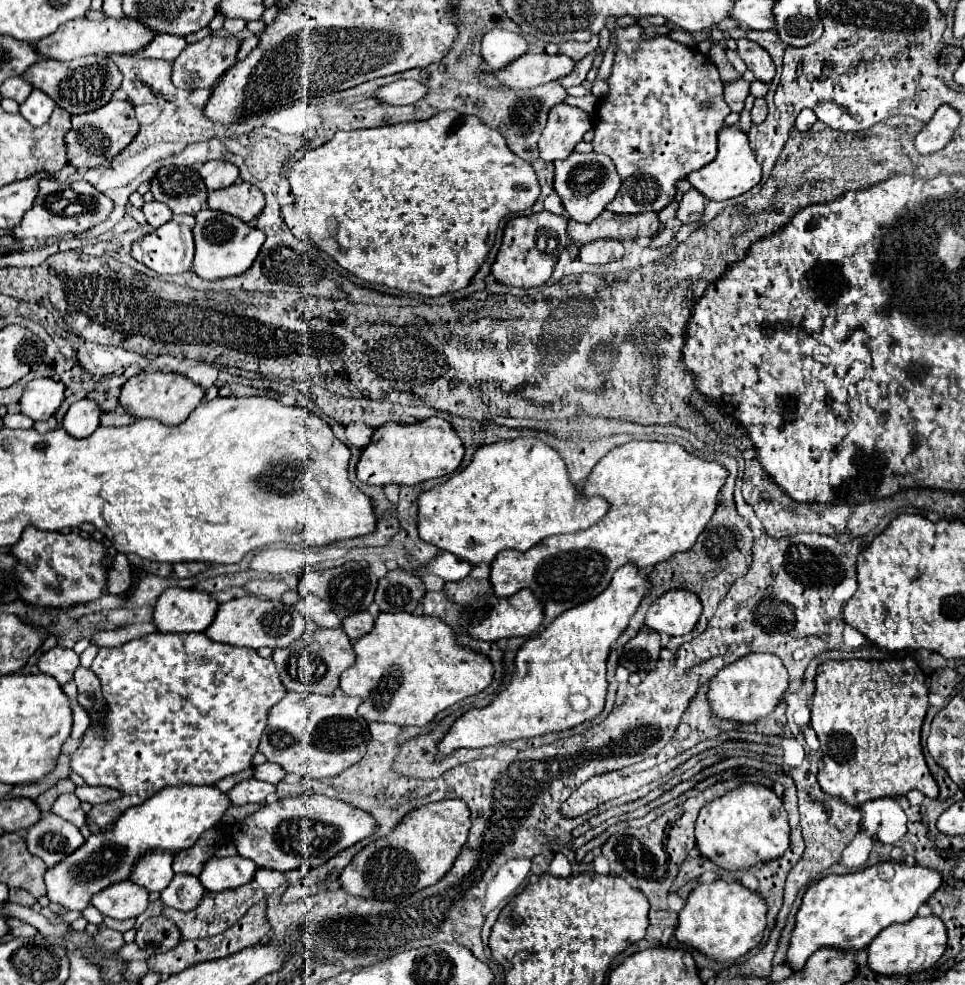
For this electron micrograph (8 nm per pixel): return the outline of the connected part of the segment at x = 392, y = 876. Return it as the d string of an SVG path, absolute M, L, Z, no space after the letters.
M441 800L411 810L403 822L377 842L363 848L341 872L341 888L351 896L371 900L401 900L439 882L453 866L471 828L463 800Z

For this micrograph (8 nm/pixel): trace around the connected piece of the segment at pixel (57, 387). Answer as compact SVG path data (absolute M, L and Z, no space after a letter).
M35 378L27 382L23 396L19 400L21 412L33 420L51 418L63 402L65 386L51 378Z

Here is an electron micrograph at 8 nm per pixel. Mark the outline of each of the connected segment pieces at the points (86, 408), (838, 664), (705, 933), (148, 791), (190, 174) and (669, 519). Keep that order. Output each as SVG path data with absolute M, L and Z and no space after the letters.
M83 398L83 400L77 400L75 404L71 404L71 408L67 410L61 426L73 438L87 438L97 430L99 416L101 416L99 404L95 400Z
M915 658L899 660L827 660L817 666L815 694L811 704L811 726L821 740L823 768L817 774L821 788L839 796L851 806L863 806L881 796L905 796L909 790L921 790L935 798L939 788L933 780L921 750L921 724L929 708L927 676Z
M715 880L709 884L699 884L689 894L685 908L679 912L675 938L715 962L737 960L761 944L763 930L767 926L765 912L765 900L739 882L729 884L725 880Z
M153 632L153 634L147 634L143 638L135 638L135 640L129 640L125 642L123 646L119 648L101 648L99 654L95 656L93 664L91 664L91 670L95 672L95 676L101 680L101 688L103 688L103 696L105 696L105 702L109 706L109 712L107 712L107 726L105 726L105 732L103 734L97 734L97 732L87 732L83 736L83 744L77 748L77 752L71 754L71 768L73 772L77 772L87 784L101 784L101 786L111 786L111 788L117 788L123 792L123 796L111 804L97 804L93 806L93 812L87 816L87 824L97 824L99 828L105 828L109 822L115 822L123 810L131 808L131 806L137 806L141 802L145 802L147 798L151 798L153 794L157 794L161 788L165 786L183 786L183 784L197 784L197 786L203 786L203 784L215 784L217 780L229 776L229 774L237 774L245 768L251 766L251 760L257 752L257 744L261 740L261 734L265 730L265 724L267 724L267 712L273 704L277 704L285 694L287 690L283 688L279 676L277 676L277 670L275 670L275 664L271 658L261 658L253 648L239 648L239 646L233 646L233 644L223 644L223 642L213 642L209 640L205 634L185 634L185 636L165 636L161 632Z
M163 166L151 180L151 192L175 214L195 214L207 204L207 188L189 166Z
M629 442L613 448L595 464L580 490L586 497L602 495L609 502L609 512L593 528L573 534L549 536L529 552L499 552L491 562L491 586L495 596L509 598L519 590L529 588L543 604L547 620L553 620L561 612L601 594L609 586L613 572L629 560L639 570L645 570L669 560L677 552L687 552L703 532L705 524L711 520L717 508L717 494L725 484L725 478L727 470L723 466L695 458L677 442Z

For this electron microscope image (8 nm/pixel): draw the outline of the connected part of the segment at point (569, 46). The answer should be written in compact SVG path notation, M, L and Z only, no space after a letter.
M595 36L591 42L587 42L587 44L583 44L583 42L563 42L563 44L547 44L547 48L545 48L545 52L547 54L565 54L565 56L569 56L571 60L581 60L587 52L591 52L591 50L595 50L599 46L599 38Z

